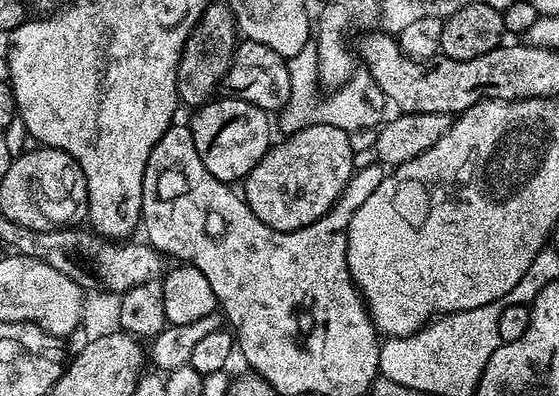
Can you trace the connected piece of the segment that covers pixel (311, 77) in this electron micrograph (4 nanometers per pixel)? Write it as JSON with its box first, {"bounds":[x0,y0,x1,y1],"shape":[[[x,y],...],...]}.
{"bounds":[278,45,386,132],"shape":[[[315,45],[304,46],[302,52],[298,52],[298,56],[287,59],[287,64],[290,72],[290,96],[288,103],[283,106],[278,114],[280,126],[284,132],[297,131],[315,122],[334,125],[336,128],[349,132],[368,129],[371,131],[381,125],[382,119],[385,117],[386,99],[367,69],[353,69],[351,78],[347,82],[333,89],[328,94],[330,95],[329,98],[324,98],[320,103],[316,103],[318,79]]]}

